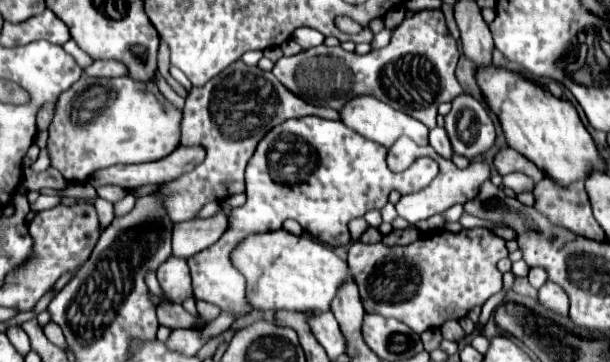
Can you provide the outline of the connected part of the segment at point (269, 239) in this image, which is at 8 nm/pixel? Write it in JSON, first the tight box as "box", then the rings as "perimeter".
{"box":[230,228,348,312],"perimeter":[[[284,228],[246,236],[230,254],[232,266],[246,278],[246,298],[252,310],[324,312],[336,290],[348,280],[348,264],[328,246],[308,236],[288,234]]]}

